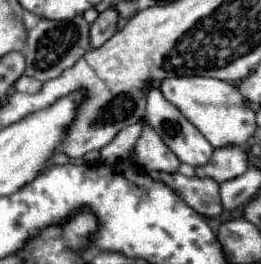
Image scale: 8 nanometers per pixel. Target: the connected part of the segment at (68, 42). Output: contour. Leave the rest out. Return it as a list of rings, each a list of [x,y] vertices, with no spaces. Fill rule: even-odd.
[[[76,16],[68,22],[58,20],[40,20],[30,32],[26,46],[22,50],[26,58],[26,76],[32,76],[36,80],[52,80],[58,78],[66,68],[74,66],[92,46],[90,46],[90,24],[84,20],[84,16]]]

